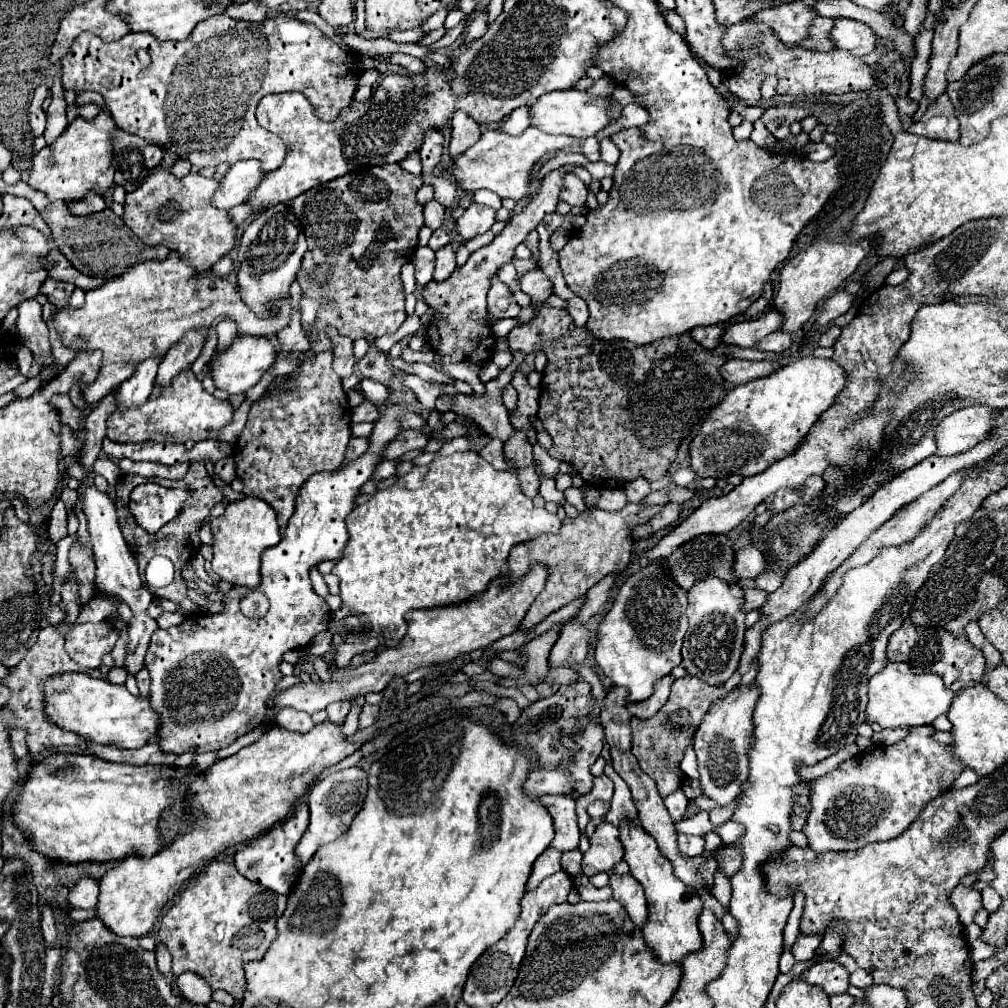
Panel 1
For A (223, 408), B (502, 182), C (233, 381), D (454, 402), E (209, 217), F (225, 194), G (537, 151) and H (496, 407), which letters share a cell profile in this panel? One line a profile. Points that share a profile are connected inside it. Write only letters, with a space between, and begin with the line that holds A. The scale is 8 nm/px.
A
B G
C
D H
E
F

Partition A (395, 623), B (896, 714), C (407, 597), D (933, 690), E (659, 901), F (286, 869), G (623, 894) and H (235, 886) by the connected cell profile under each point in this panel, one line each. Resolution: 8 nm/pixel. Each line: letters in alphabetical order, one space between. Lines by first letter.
A C
B D
E
F
G
H

